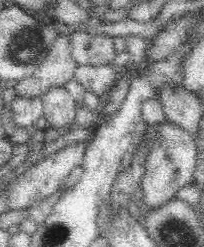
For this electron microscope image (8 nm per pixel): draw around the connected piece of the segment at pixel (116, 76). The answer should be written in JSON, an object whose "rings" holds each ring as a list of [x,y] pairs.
{"rings":[[[114,64],[92,67],[88,65],[76,68],[75,79],[82,85],[84,91],[92,91],[98,98],[99,111],[107,105],[114,86],[123,77],[125,66]]]}

